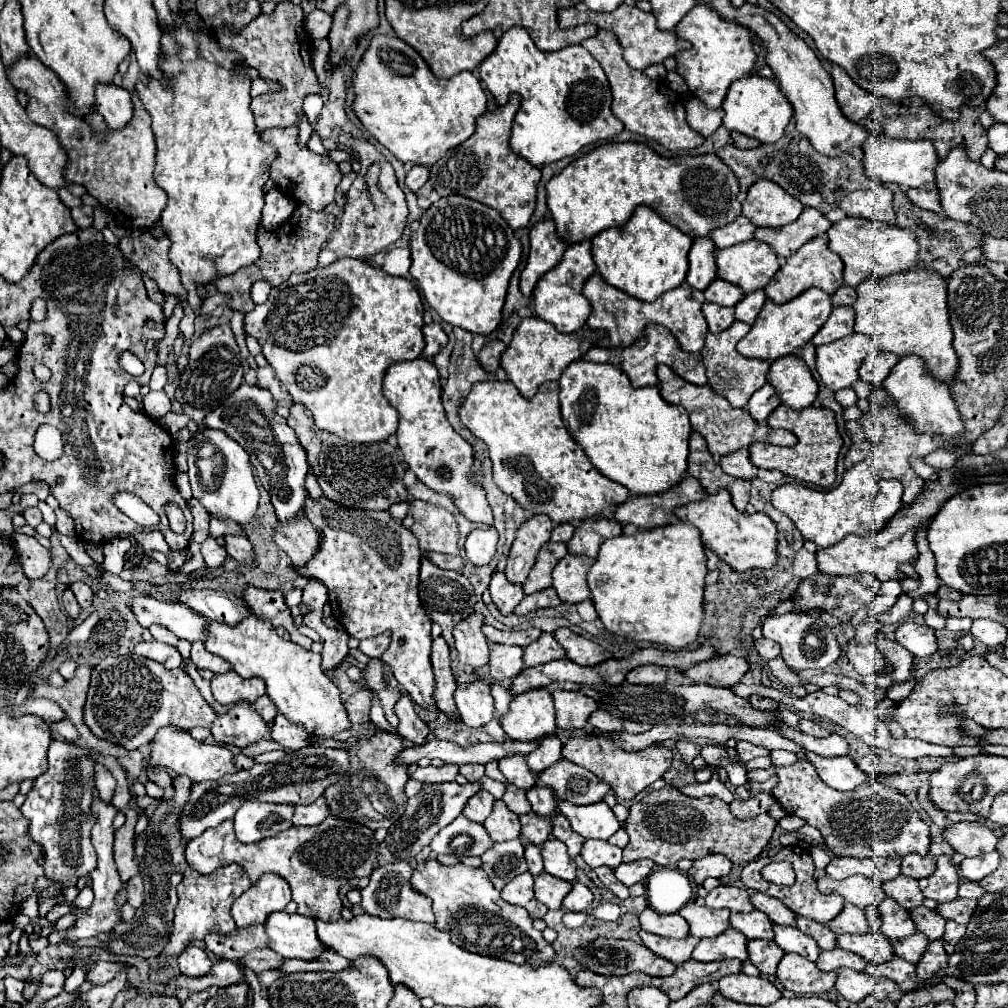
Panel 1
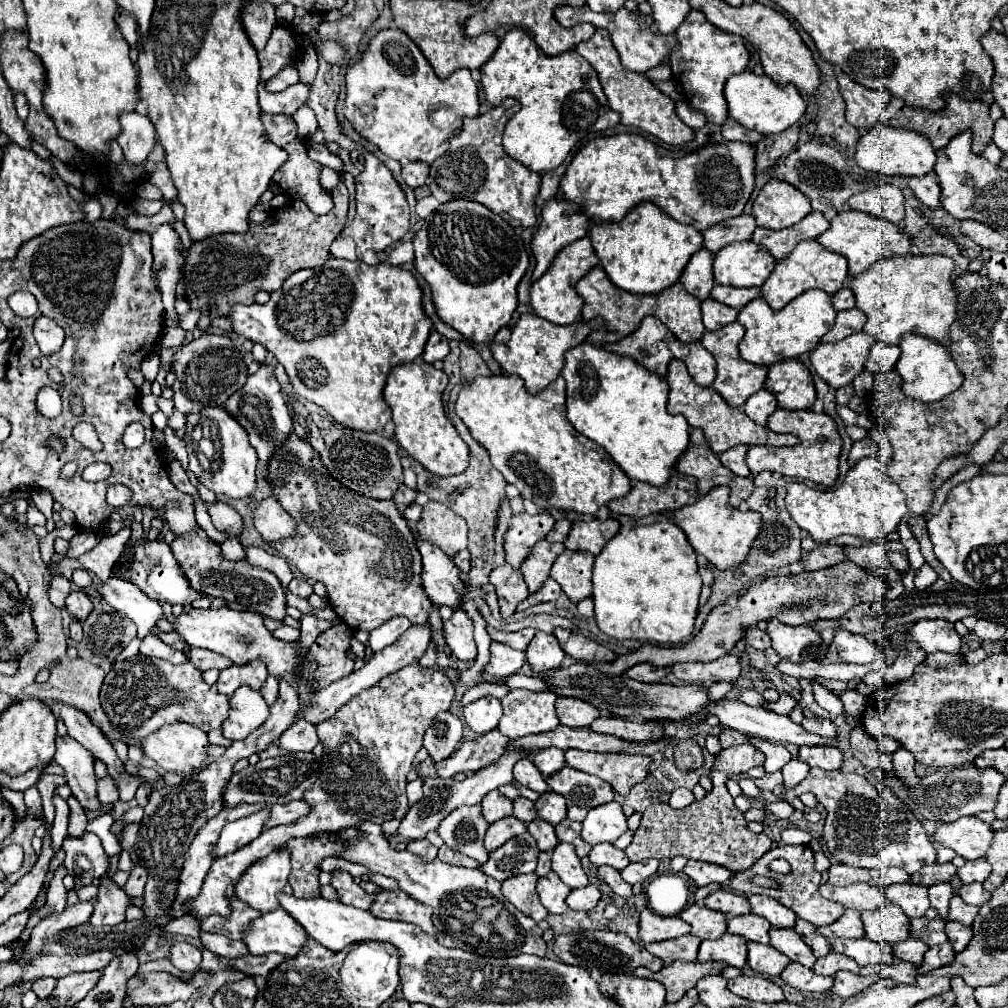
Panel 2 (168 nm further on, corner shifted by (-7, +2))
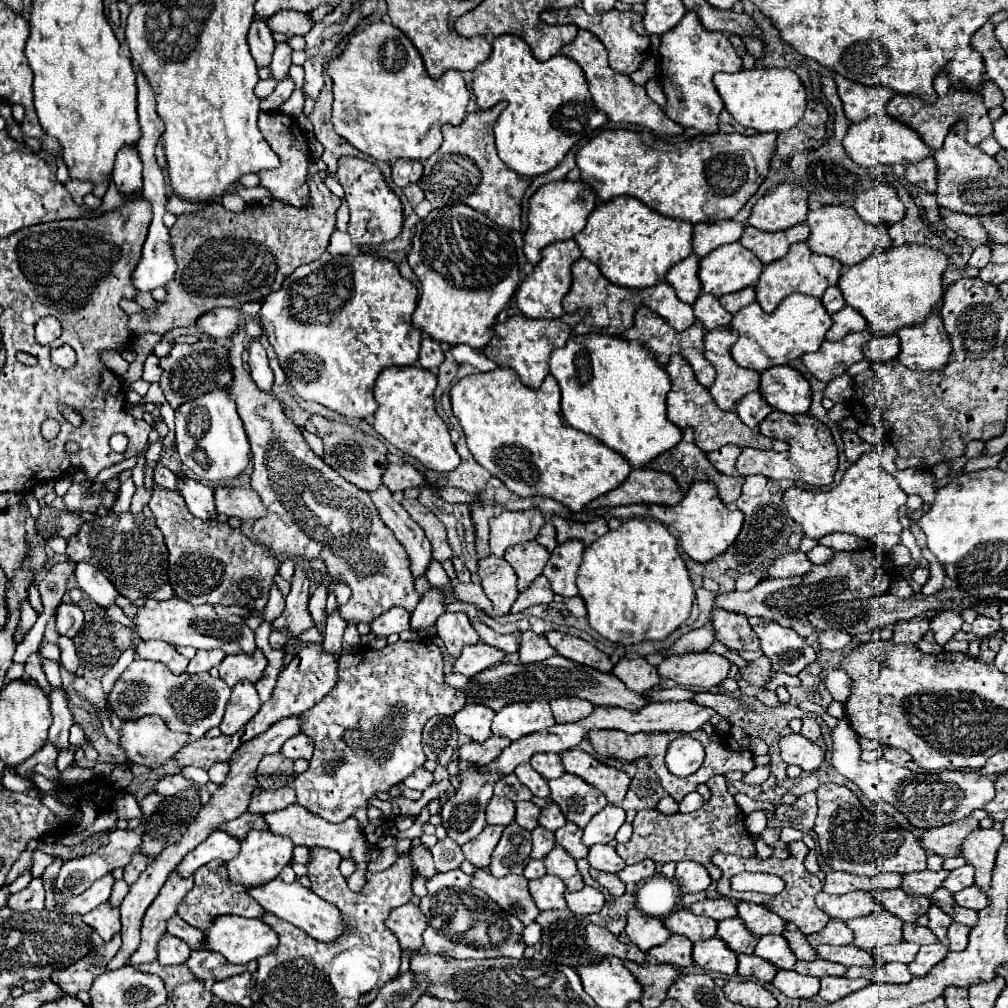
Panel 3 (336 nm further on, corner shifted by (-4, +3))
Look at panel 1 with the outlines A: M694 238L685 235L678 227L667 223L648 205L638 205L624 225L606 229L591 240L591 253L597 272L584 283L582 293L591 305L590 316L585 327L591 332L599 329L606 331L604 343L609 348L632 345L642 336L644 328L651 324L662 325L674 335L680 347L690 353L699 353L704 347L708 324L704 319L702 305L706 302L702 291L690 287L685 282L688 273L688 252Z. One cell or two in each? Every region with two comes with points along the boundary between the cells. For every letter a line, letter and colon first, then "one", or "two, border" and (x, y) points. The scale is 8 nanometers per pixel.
A: two, border (596, 272), (610, 285), (646, 301), (651, 301), (662, 292), (684, 282)

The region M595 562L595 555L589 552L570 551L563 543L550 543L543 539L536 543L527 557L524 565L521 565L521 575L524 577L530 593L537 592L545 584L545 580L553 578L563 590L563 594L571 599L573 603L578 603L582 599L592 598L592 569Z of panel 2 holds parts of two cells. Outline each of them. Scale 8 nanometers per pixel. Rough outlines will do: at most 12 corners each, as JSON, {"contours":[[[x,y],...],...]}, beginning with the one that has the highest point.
{"contours":[[[546,539],[536,543],[520,570],[530,593],[550,578],[565,549]],[[565,549],[550,571],[563,594],[592,598],[595,555]]]}

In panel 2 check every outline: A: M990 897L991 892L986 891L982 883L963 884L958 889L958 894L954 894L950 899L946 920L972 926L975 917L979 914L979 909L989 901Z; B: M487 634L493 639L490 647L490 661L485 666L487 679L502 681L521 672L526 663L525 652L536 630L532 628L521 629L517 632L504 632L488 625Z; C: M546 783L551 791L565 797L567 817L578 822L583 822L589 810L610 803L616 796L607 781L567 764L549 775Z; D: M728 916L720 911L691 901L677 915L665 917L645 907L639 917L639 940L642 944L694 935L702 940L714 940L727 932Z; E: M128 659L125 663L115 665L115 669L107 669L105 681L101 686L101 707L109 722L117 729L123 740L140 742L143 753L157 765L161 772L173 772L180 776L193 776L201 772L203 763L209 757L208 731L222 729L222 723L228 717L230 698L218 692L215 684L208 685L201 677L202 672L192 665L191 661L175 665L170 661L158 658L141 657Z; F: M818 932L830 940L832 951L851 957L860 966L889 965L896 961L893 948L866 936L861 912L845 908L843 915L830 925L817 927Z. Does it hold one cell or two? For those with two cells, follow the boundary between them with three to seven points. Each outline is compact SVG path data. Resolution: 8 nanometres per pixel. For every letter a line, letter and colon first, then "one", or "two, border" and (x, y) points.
A: two, border (957, 894), (969, 904), (975, 904), (979, 908)
B: two, border (493, 641), (503, 642), (512, 648), (523, 651)
C: one
D: two, border (678, 913), (691, 927), (690, 934)
E: two, border (206, 734), (187, 722), (177, 721), (163, 724), (140, 742)
F: two, border (866, 936), (858, 938), (835, 937), (830, 940)

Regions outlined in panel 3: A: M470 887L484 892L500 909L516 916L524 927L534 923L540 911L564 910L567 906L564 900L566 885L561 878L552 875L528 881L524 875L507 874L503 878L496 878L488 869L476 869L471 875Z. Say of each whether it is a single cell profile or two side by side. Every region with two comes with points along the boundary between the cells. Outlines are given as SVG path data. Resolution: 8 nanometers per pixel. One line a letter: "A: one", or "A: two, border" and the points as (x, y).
A: two, border (529, 881), (529, 894), (540, 910)

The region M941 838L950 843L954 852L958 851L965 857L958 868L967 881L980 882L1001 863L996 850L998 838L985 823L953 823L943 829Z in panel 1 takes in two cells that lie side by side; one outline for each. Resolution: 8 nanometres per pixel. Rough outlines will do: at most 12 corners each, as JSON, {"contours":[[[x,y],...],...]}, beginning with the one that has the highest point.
{"contours":[[[953,823],[941,838],[965,858],[995,851],[985,823]],[[998,850],[965,858],[959,872],[980,882],[1001,863]]]}

